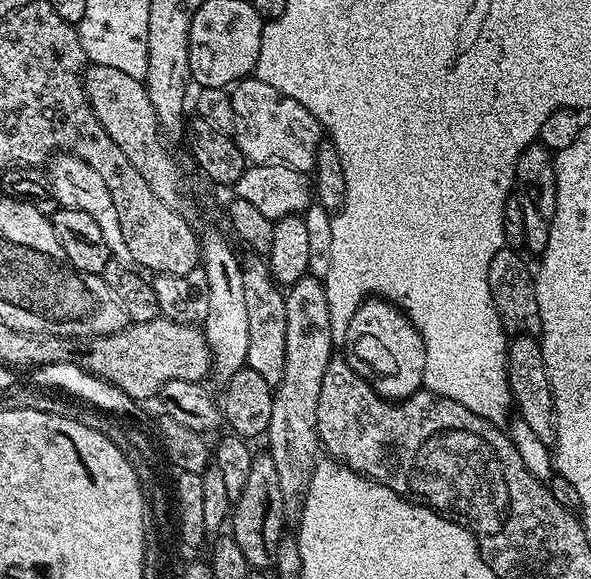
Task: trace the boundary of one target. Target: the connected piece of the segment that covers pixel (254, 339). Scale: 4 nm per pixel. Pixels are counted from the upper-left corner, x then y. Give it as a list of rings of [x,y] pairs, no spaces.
[[[246,252],[240,258],[244,276],[244,304],[248,311],[248,356],[246,366],[260,372],[272,388],[276,388],[284,372],[284,332],[286,331],[286,300],[270,277],[270,263],[263,255]]]

